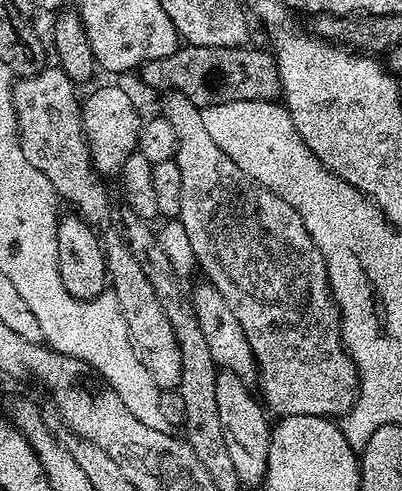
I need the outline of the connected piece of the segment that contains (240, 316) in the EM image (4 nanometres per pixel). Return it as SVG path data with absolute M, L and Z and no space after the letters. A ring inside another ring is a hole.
M168 93L163 102L162 117L173 124L173 132L177 132L177 152L174 160L177 168L181 168L181 212L177 221L185 228L185 236L189 236L189 244L195 253L198 269L204 270L206 281L211 282L225 296L225 304L237 316L237 324L241 324L241 332L245 332L245 340L249 340L249 348L253 348L253 356L257 367L257 386L263 389L262 401L266 409L275 416L346 416L351 413L359 395L359 373L353 364L347 347L343 344L343 320L339 316L339 306L335 302L335 295L331 293L331 285L327 279L327 265L321 252L313 244L301 216L281 196L277 196L269 188L257 184L221 148L209 137L209 132L203 123L203 110L194 106L183 94Z

